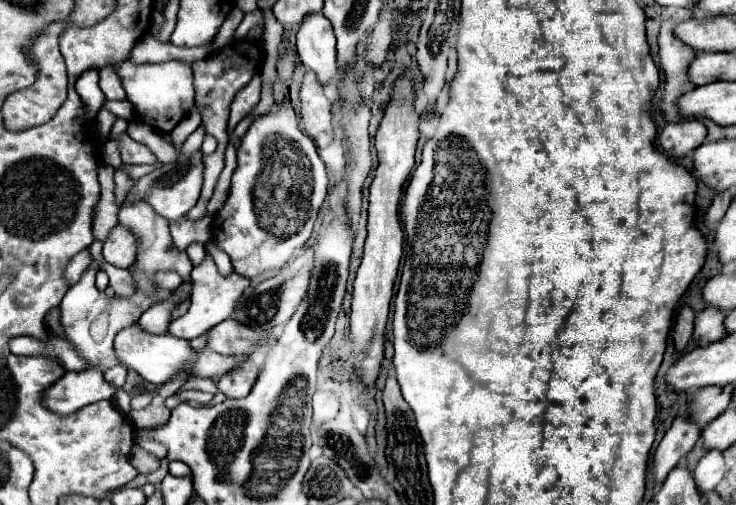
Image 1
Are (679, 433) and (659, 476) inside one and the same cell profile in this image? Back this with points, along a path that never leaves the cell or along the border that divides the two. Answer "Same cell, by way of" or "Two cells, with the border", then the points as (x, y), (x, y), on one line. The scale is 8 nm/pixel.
Same cell, by way of (668, 455)

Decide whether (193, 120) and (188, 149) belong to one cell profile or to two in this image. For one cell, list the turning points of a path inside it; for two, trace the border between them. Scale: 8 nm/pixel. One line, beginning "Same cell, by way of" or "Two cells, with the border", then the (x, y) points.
Two cells, with the border (179, 152), (181, 150), (181, 147), (185, 144), (187, 137), (189, 137), (189, 135), (191, 135), (193, 131), (196, 131), (201, 126)

